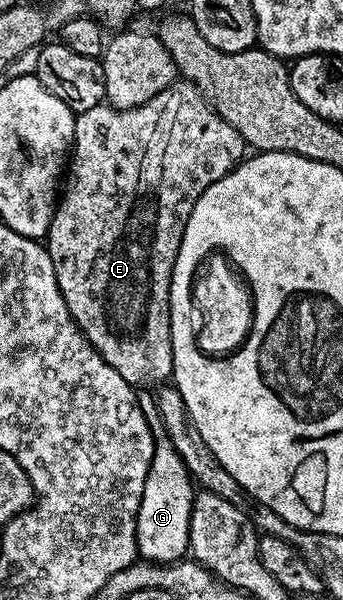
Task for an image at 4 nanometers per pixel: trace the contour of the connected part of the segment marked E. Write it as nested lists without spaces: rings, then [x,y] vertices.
[[[175,79],[160,95],[152,95],[148,103],[137,105],[131,109],[115,109],[109,103],[92,107],[88,111],[77,114],[74,118],[74,144],[68,157],[68,172],[64,177],[64,188],[60,200],[55,204],[54,214],[50,220],[50,230],[46,232],[44,244],[50,253],[52,267],[56,271],[56,283],[60,287],[60,295],[64,295],[64,303],[72,315],[72,319],[80,327],[80,331],[92,343],[92,347],[124,379],[128,384],[161,386],[171,380],[174,371],[174,356],[172,355],[172,331],[170,330],[170,284],[172,271],[176,263],[176,255],[180,251],[180,243],[184,239],[184,227],[188,227],[188,219],[204,191],[212,183],[222,178],[223,173],[229,173],[235,165],[243,160],[248,146],[228,122],[223,119],[206,101],[204,95],[192,82],[185,79]]]

